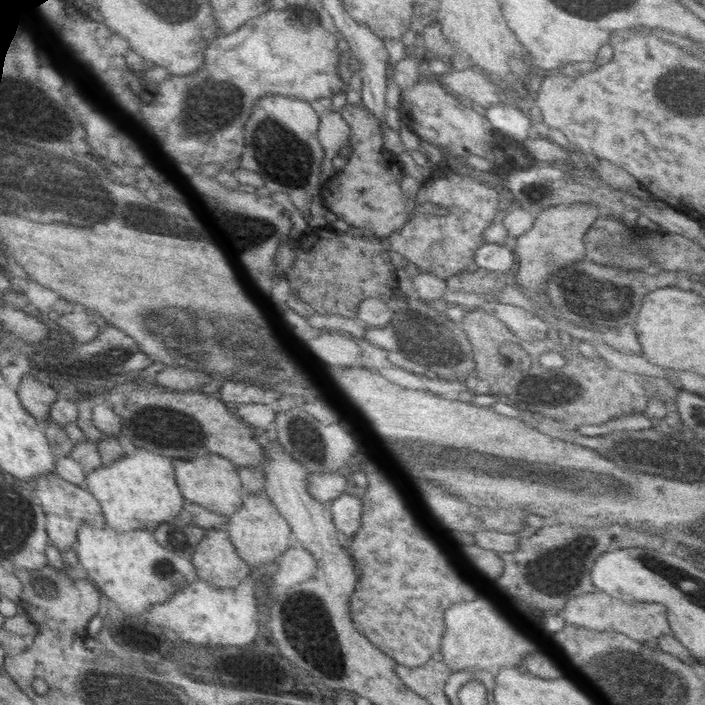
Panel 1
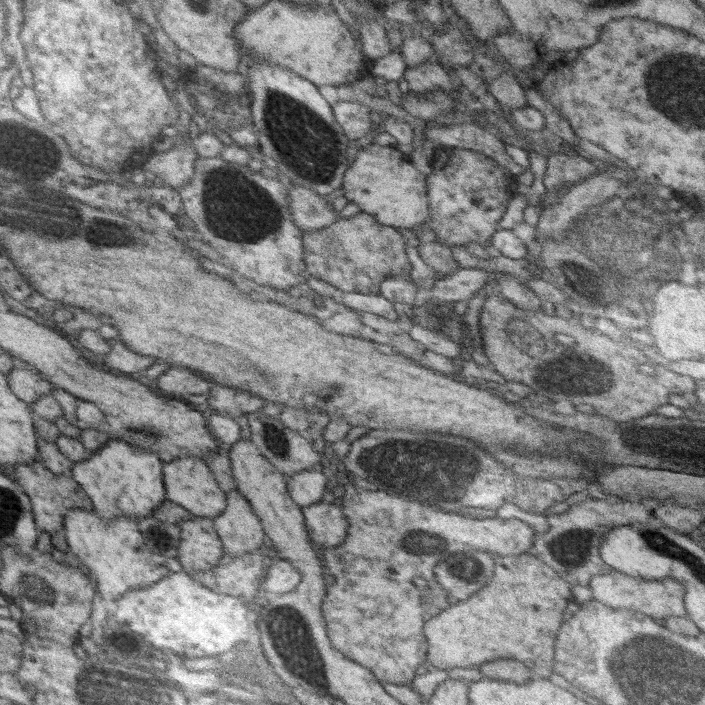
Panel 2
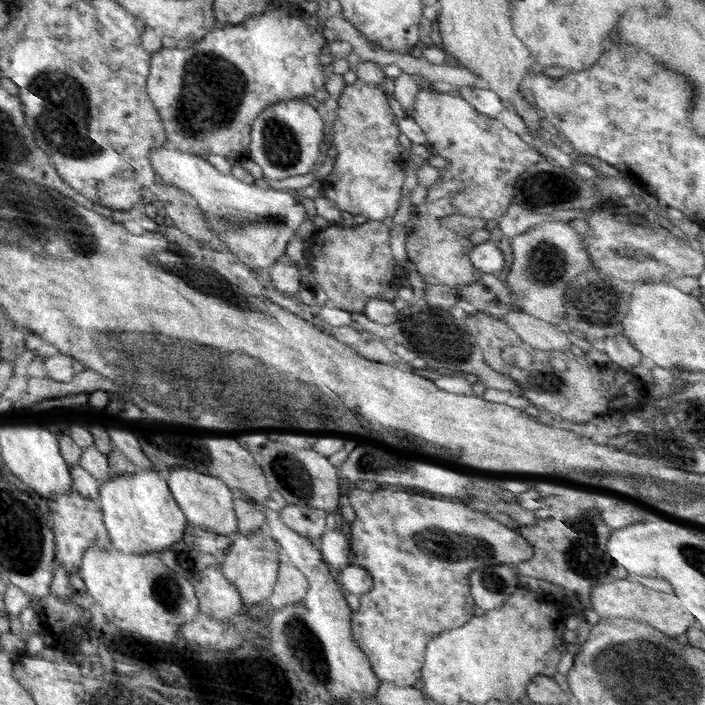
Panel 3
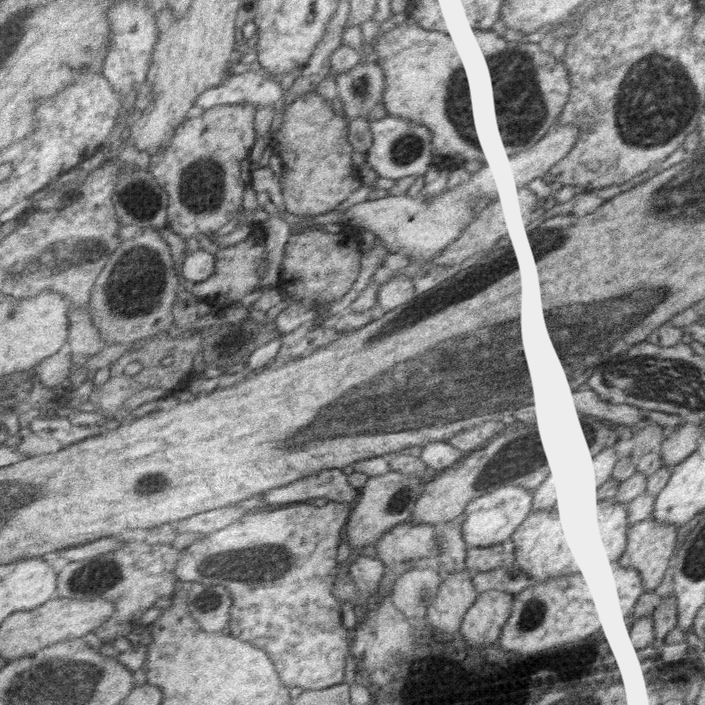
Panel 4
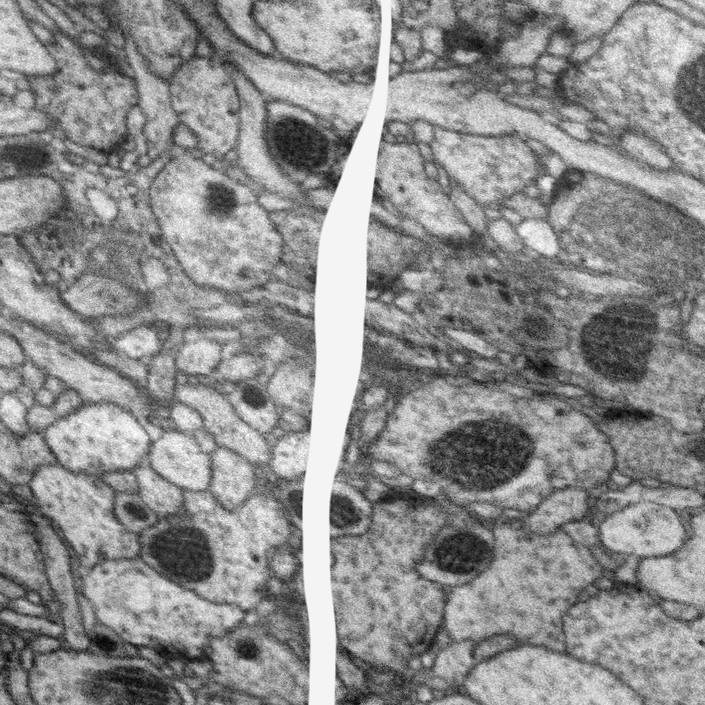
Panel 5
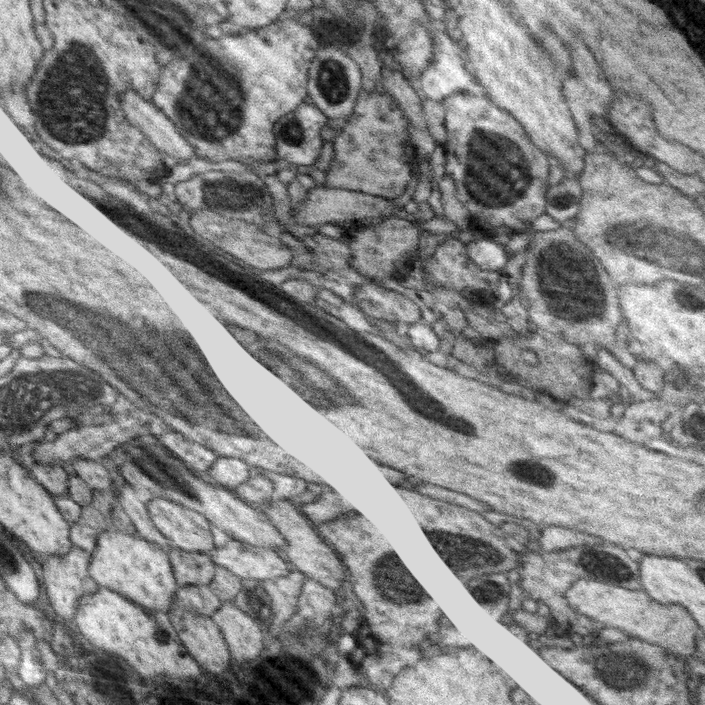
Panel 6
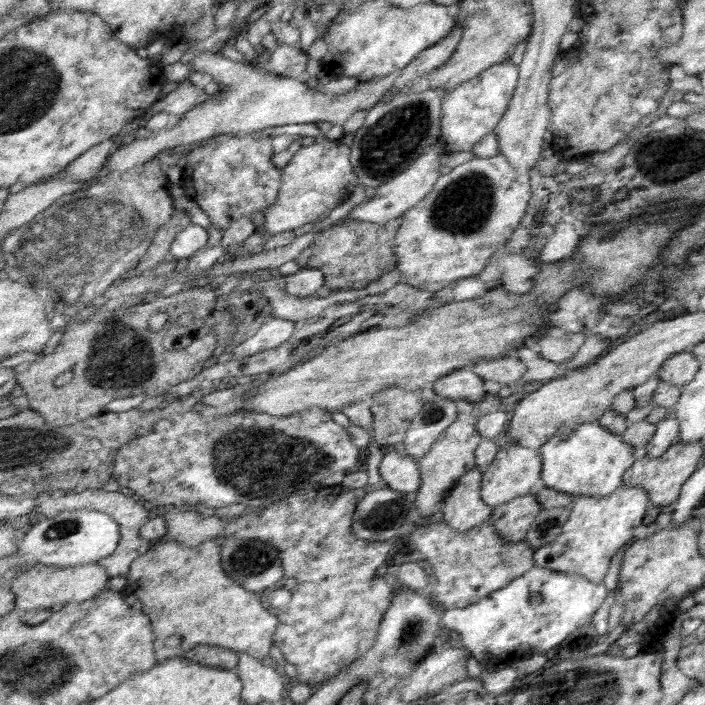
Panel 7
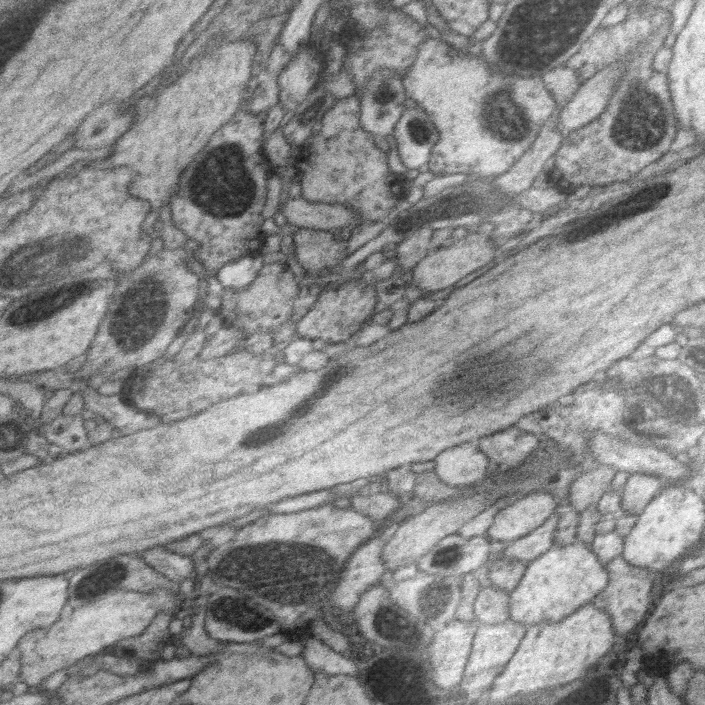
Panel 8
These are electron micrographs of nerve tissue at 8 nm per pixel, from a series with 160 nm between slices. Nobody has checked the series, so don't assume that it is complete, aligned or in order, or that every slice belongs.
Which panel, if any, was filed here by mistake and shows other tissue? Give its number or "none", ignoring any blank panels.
none

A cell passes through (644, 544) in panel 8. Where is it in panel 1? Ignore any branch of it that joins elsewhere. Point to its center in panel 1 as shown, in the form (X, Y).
(15, 440)

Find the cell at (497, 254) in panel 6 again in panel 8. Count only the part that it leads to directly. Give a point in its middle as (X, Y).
(238, 275)

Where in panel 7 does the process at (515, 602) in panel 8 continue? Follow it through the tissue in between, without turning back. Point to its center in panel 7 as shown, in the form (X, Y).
(589, 461)

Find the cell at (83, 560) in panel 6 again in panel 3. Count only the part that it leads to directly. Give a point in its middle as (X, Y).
(78, 524)

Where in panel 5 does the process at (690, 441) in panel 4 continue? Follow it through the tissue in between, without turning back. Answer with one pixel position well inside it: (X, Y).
(3, 350)

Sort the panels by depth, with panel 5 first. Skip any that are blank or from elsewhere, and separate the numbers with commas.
5, 7, 2, 1, 3, 4, 6, 8

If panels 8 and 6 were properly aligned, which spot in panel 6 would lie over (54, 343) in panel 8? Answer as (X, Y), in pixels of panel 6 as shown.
(659, 334)

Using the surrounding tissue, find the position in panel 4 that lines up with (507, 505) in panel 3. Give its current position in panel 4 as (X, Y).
(186, 520)

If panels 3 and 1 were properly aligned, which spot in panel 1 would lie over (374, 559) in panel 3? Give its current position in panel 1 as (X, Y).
(389, 542)

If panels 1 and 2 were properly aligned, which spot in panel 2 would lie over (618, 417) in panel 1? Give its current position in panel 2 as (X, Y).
(631, 406)

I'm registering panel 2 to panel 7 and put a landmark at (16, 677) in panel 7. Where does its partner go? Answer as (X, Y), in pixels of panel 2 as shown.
(688, 677)

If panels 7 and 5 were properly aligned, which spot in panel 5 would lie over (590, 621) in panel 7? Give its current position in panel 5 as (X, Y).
(95, 619)

